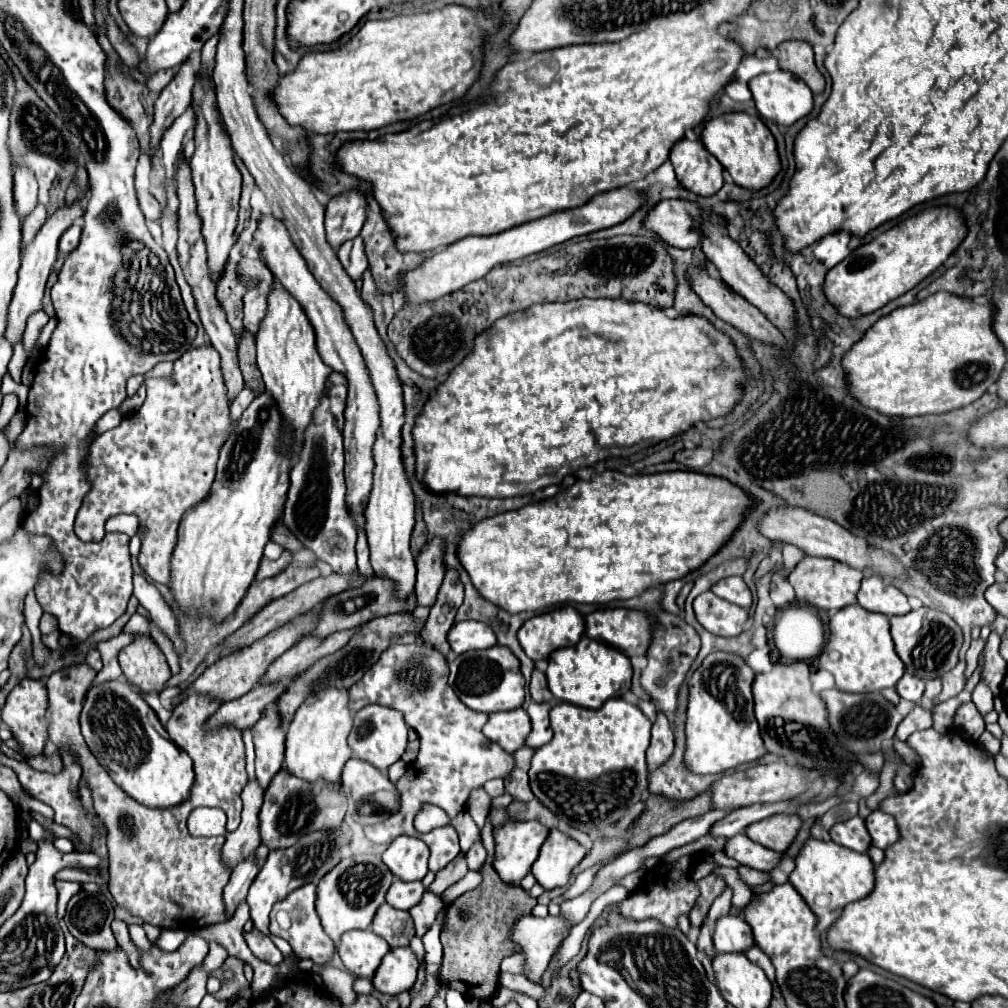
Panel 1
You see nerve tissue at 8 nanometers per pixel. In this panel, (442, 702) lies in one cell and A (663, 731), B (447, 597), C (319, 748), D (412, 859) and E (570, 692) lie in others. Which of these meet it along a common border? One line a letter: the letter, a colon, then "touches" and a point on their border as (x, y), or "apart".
A: apart
B: touches (435, 647)
C: touches (348, 703)
D: touches (419, 840)
E: apart

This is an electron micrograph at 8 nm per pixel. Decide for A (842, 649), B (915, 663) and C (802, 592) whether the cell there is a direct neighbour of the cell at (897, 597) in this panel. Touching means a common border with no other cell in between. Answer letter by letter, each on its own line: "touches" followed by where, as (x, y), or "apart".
A: touches (872, 611)
B: touches (900, 614)
C: touches (859, 589)

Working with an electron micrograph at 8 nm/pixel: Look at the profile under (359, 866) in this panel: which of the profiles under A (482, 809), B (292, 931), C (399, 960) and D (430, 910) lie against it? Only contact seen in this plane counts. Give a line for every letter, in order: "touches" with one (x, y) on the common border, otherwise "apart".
A: apart
B: touches (319, 917)
C: apart
D: apart

